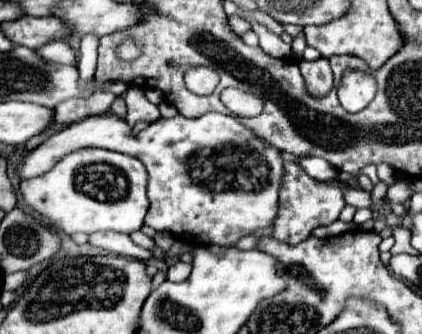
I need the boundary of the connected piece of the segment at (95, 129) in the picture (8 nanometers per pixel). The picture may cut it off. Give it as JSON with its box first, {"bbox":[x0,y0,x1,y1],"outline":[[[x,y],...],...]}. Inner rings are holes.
{"bbox":[17,112,283,246],"outline":[[[207,112],[199,118],[185,118],[177,114],[175,118],[159,118],[151,122],[145,130],[141,130],[137,136],[131,134],[129,124],[123,118],[117,118],[113,114],[103,114],[99,118],[85,118],[83,122],[75,122],[75,126],[67,126],[65,130],[53,134],[49,140],[45,140],[41,146],[31,150],[23,156],[23,160],[17,164],[17,174],[25,178],[35,178],[39,174],[45,174],[51,170],[63,156],[81,150],[81,148],[105,148],[113,152],[123,152],[139,158],[147,172],[149,172],[149,186],[147,196],[151,200],[149,212],[145,216],[145,224],[163,232],[171,232],[181,240],[187,240],[191,244],[219,244],[219,246],[233,246],[243,236],[253,234],[255,230],[273,226],[279,210],[279,188],[283,178],[283,158],[277,148],[273,148],[269,142],[259,138],[253,130],[245,128],[239,118],[219,112]],[[227,186],[263,186],[261,190],[233,190]]]}

